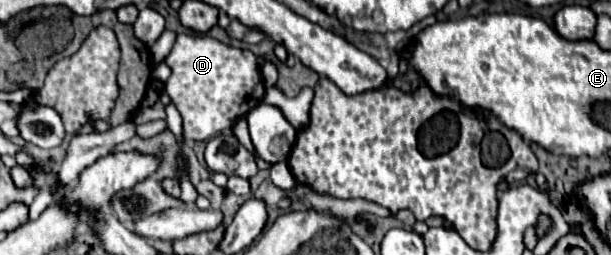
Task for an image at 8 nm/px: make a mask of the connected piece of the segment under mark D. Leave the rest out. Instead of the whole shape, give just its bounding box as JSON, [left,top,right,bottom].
[165,35,265,141]

